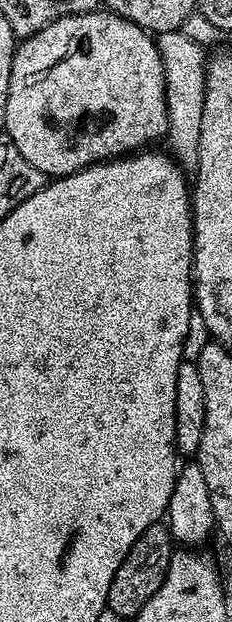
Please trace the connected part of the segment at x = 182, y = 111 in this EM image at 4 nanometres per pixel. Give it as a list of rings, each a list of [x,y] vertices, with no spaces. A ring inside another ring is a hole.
[[[181,30],[159,34],[156,44],[165,71],[165,97],[169,123],[166,143],[169,143],[173,158],[182,168],[194,169],[197,168],[199,161],[200,122],[206,98],[208,55],[202,45],[186,37]]]

